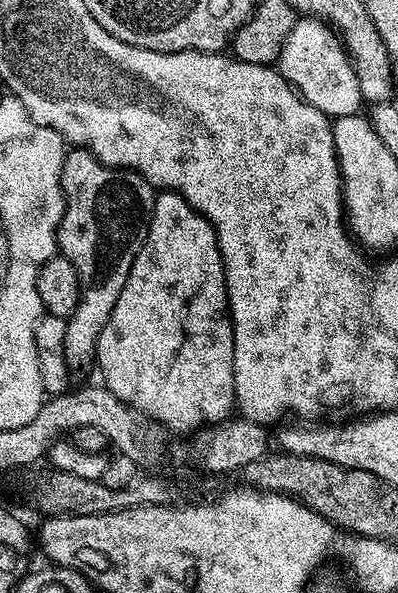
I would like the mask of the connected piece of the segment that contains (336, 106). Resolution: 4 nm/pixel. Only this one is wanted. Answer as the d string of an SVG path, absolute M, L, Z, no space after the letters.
M317 18L295 19L292 30L282 43L276 67L295 92L312 106L316 106L316 110L320 110L325 116L353 116L361 109L358 107L363 107L360 82L341 39L335 35L329 24Z

